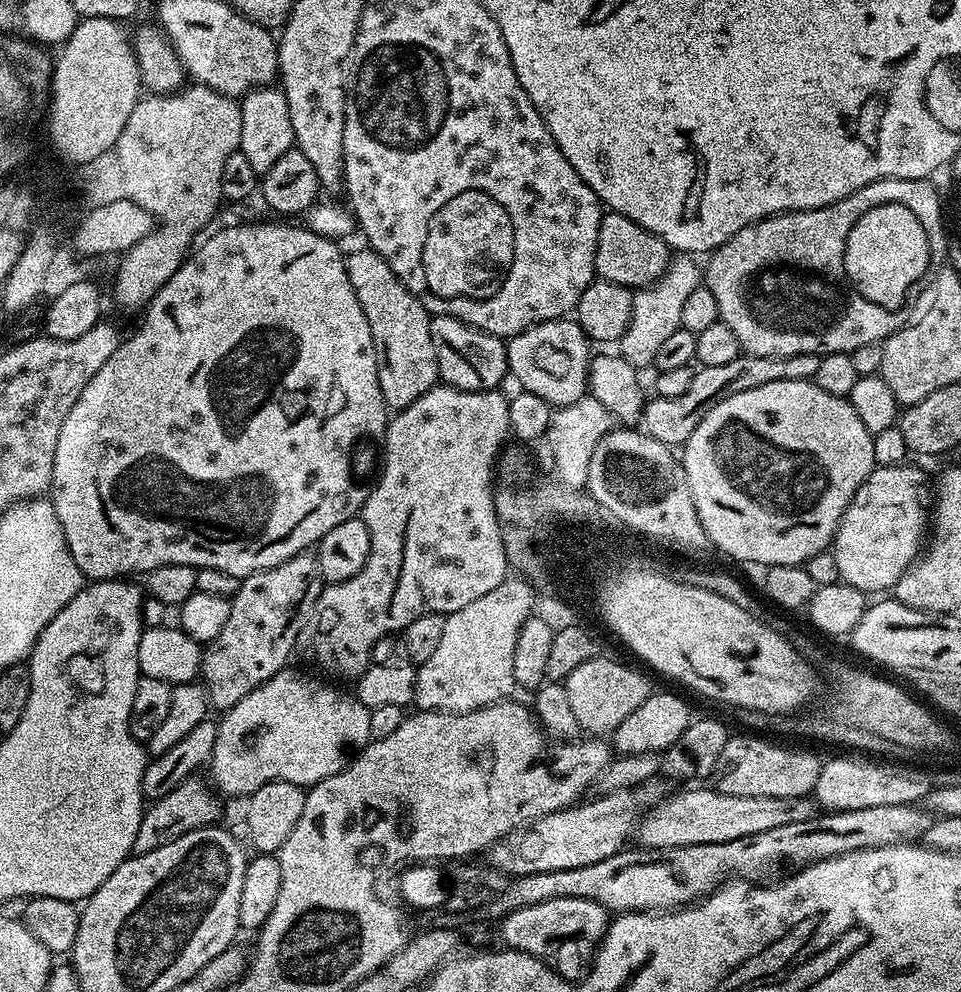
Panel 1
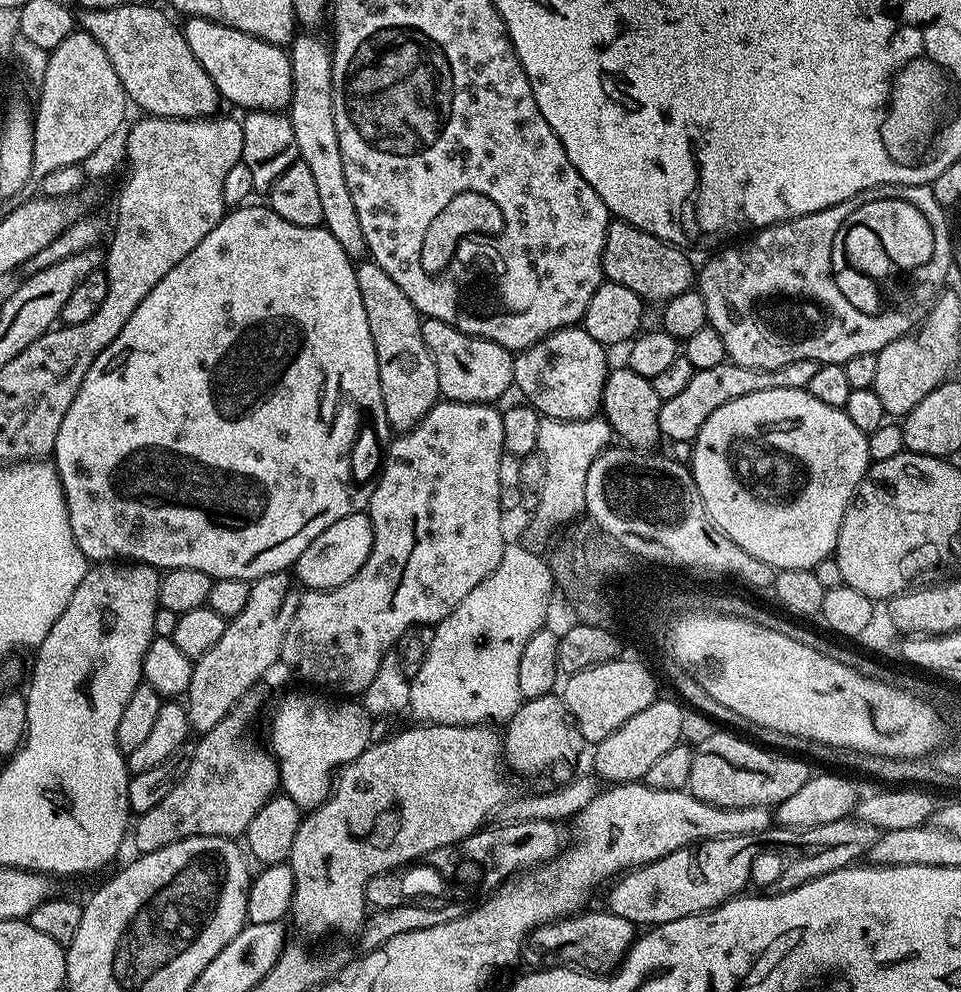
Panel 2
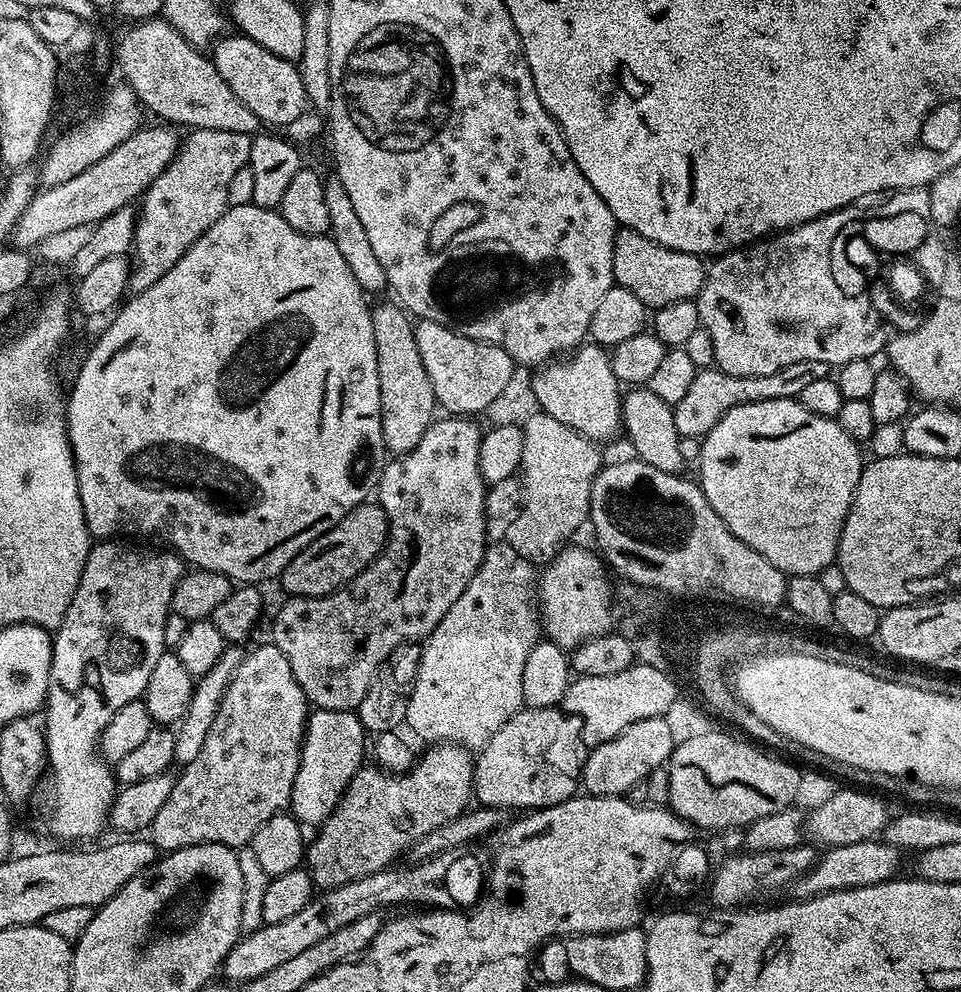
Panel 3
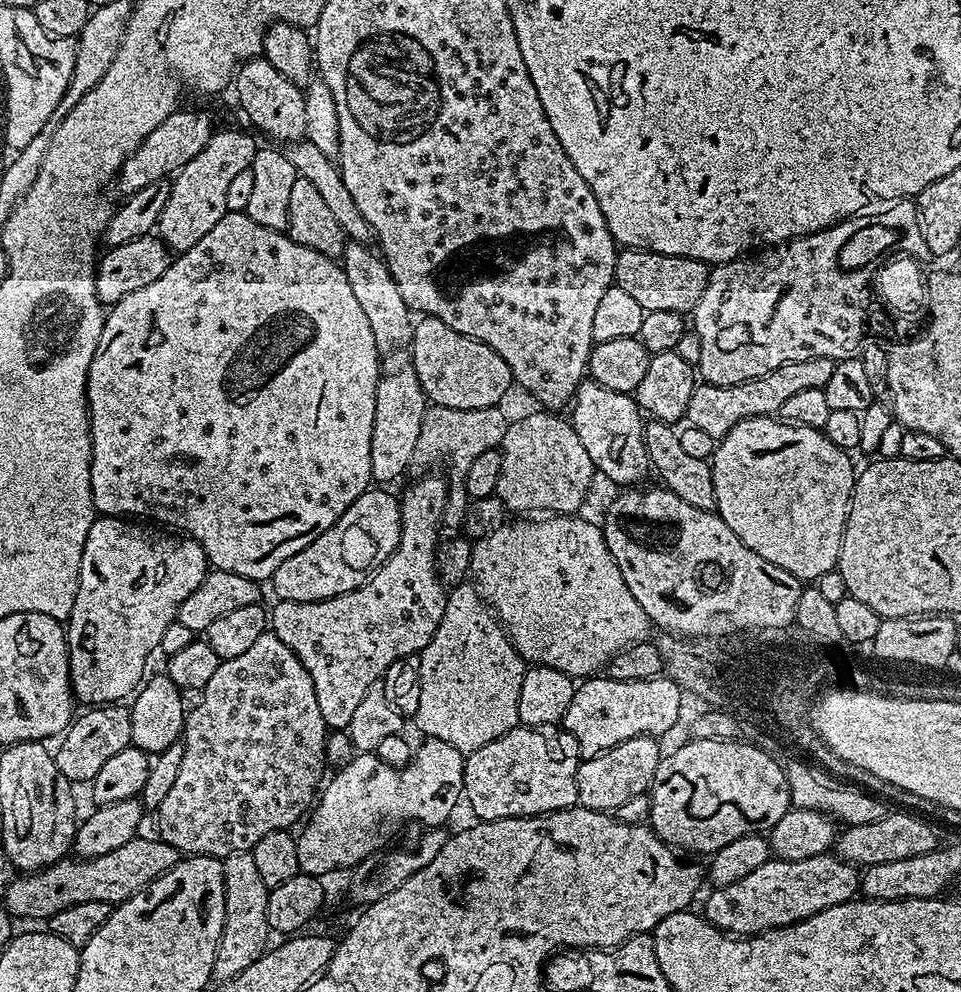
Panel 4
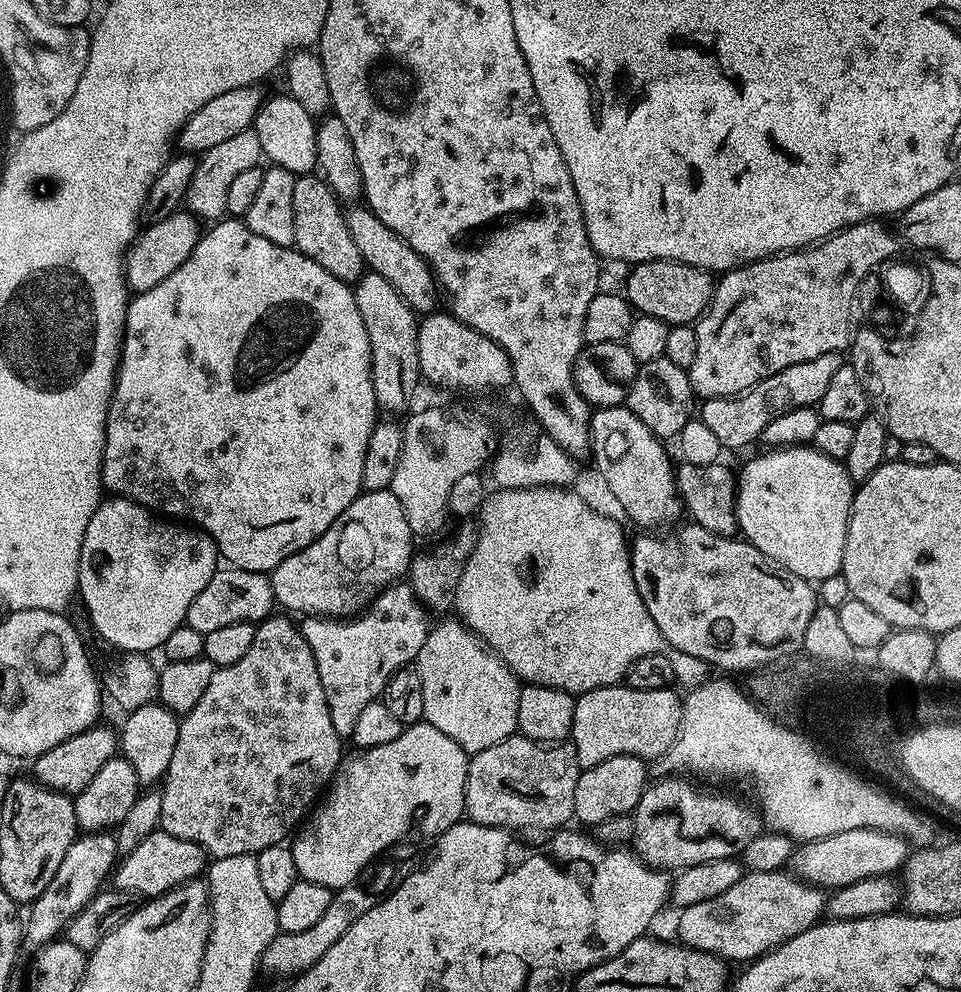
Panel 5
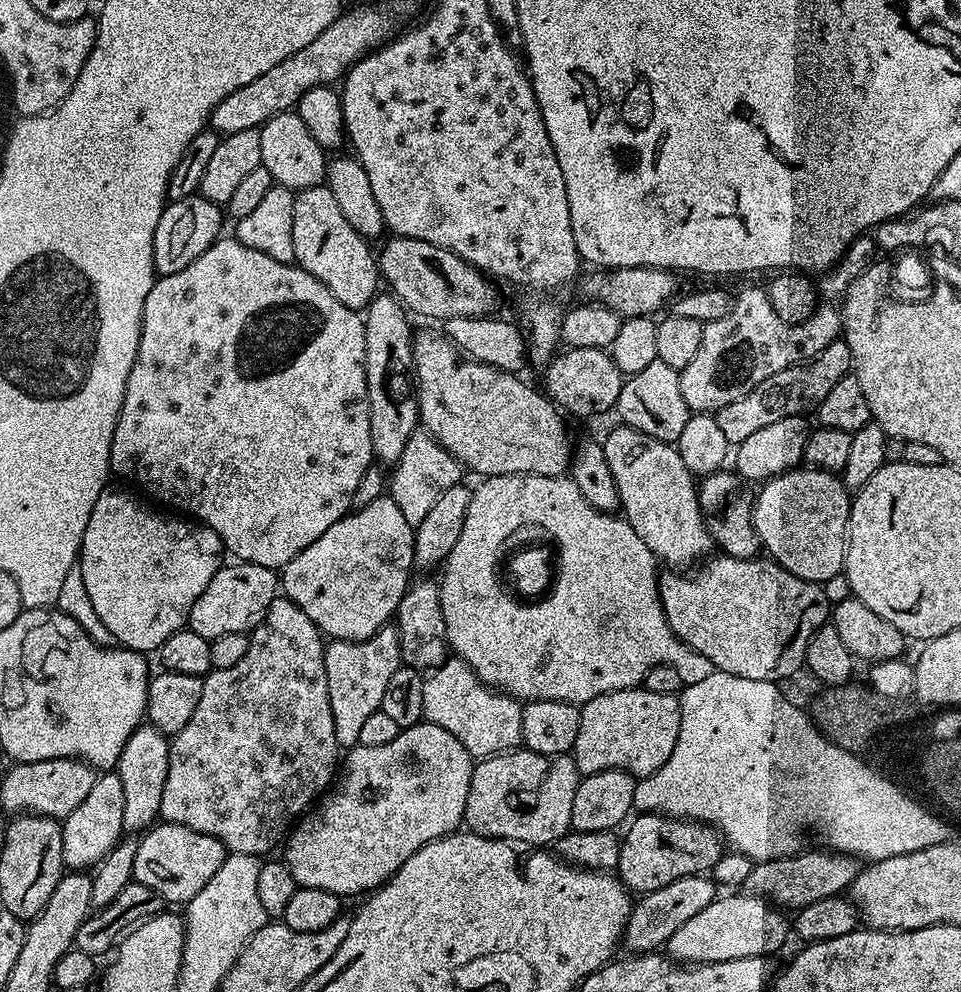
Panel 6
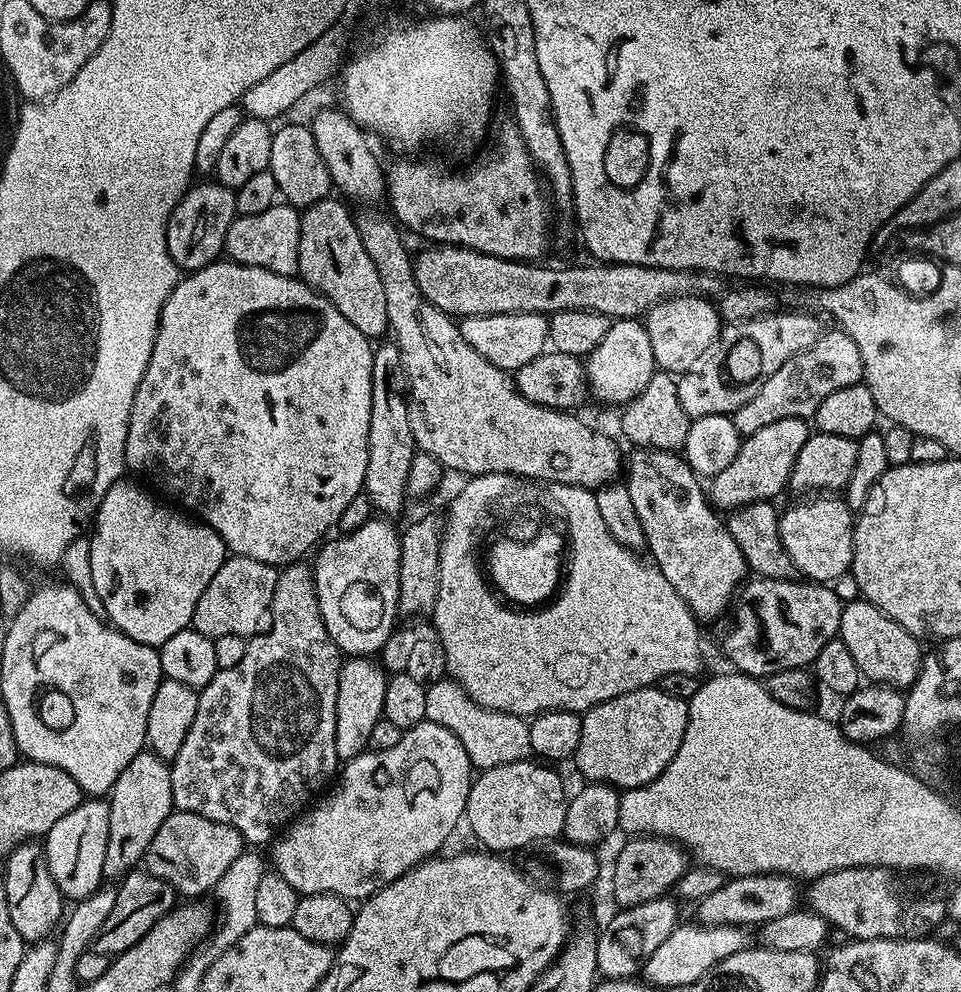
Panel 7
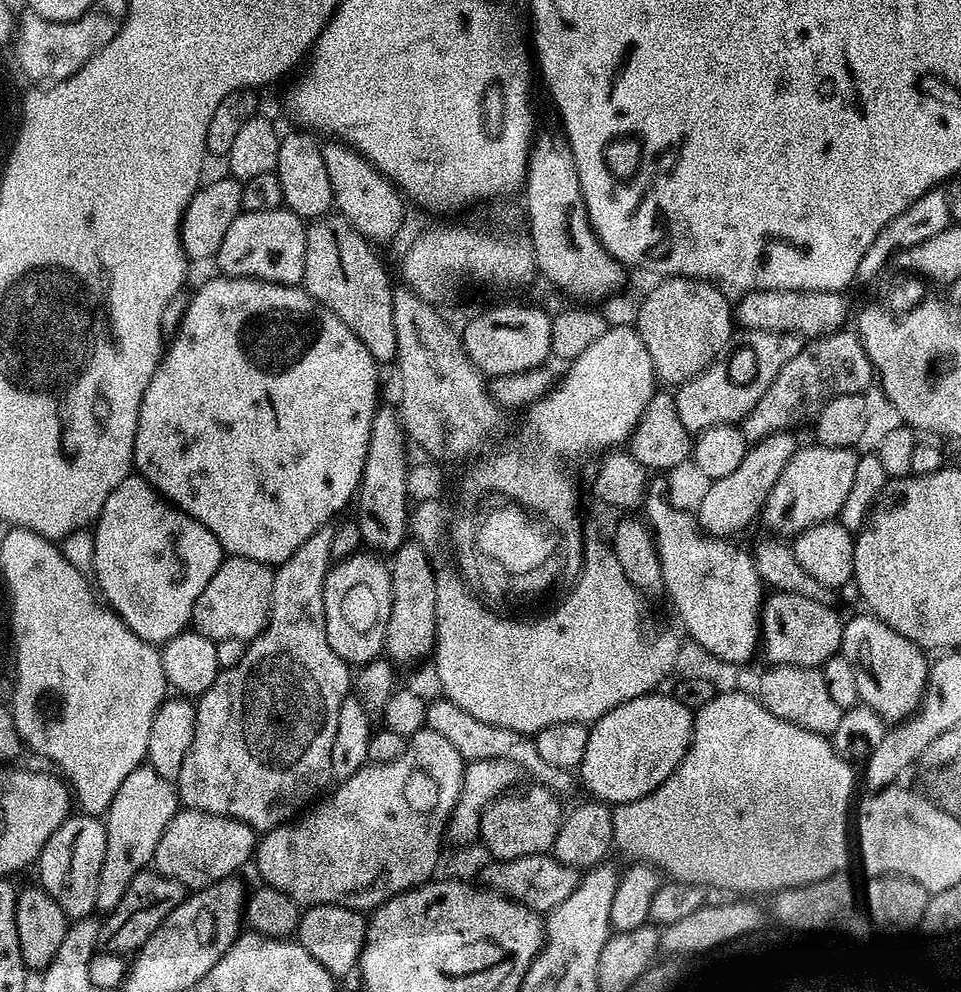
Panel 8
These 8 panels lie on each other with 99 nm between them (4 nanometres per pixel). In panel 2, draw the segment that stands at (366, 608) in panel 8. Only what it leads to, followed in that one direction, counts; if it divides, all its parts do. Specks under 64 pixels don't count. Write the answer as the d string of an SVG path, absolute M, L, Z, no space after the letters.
M351 512L346 518L338 518L334 526L322 530L322 534L302 550L294 565L295 579L308 590L325 592L327 588L337 588L362 570L371 549L372 524L364 512Z

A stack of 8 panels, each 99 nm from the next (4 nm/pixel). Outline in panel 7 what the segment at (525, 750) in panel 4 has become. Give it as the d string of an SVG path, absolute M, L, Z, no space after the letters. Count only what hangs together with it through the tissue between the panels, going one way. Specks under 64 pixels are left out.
M529 758L518 762L506 762L506 766L483 769L473 779L468 795L466 824L472 827L473 834L484 843L481 845L487 851L493 854L512 854L508 852L516 852L519 848L531 849L543 841L557 839L563 833L569 797L564 796L563 778L552 768L555 767Z

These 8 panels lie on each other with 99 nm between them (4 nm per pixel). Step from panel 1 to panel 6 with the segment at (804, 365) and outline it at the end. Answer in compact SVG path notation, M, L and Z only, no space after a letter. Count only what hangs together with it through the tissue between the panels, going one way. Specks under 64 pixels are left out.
M842 338L835 340L812 360L806 360L803 364L786 366L786 370L778 370L778 374L770 374L770 378L766 378L766 382L758 382L758 386L754 386L750 394L738 398L735 402L729 402L727 406L722 406L714 414L715 420L729 446L741 444L758 430L782 418L811 413L820 405L822 398L830 394L830 389L843 376L851 372L850 346Z

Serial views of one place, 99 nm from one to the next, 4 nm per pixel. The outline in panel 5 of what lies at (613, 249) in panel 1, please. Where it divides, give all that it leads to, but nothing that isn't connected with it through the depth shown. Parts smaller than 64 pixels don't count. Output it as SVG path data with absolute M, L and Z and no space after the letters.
M647 260L631 265L626 295L628 303L639 315L658 318L669 326L695 325L712 304L716 289L713 273L698 266L690 266L673 260Z

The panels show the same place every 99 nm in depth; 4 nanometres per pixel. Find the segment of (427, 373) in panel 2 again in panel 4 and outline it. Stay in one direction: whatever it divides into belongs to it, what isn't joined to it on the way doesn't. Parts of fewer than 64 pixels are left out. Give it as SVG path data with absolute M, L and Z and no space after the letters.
M407 351L391 352L380 362L380 381L374 394L374 434L370 434L370 470L372 479L377 485L388 486L391 480L396 480L407 468L413 467L414 450L421 433L422 418L430 405L418 382L418 374L414 370L414 362Z

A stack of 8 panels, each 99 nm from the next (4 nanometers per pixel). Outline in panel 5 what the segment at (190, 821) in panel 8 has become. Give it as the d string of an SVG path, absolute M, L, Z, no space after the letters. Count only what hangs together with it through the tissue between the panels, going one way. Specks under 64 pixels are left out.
M157 830L151 832L144 841L138 842L138 846L134 846L131 854L123 857L115 865L115 887L121 892L151 898L160 896L163 892L169 892L170 889L177 888L179 884L184 884L187 880L197 879L205 868L206 853L203 848L194 842L186 842L186 838L174 838L174 834Z

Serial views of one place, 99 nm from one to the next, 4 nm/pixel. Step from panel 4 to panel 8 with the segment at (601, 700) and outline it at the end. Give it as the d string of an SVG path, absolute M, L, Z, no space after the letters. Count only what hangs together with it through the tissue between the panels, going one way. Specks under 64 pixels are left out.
M657 690L647 692L644 696L630 698L614 710L602 714L589 727L586 738L586 754L582 754L582 762L578 769L578 780L585 784L593 792L597 801L609 806L634 802L646 794L650 794L682 762L686 750L692 741L692 721L694 719L693 709L690 709L676 699L675 695L663 696L663 691Z

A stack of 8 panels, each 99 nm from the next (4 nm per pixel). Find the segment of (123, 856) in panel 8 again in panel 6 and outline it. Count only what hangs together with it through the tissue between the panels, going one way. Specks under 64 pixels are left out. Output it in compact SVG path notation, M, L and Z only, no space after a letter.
M147 722L141 723L124 743L120 761L116 764L114 771L122 778L122 790L126 801L122 809L125 833L140 834L157 823L160 816L162 790L166 786L168 777L169 743L169 737Z

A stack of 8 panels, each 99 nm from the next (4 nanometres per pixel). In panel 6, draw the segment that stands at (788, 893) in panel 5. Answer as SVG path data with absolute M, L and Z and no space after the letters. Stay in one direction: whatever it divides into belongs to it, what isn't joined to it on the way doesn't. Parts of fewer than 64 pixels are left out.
M720 894L717 895L706 910L694 914L669 938L666 952L671 959L685 965L713 964L714 962L730 962L734 958L750 958L751 956L771 957L771 952L776 952L784 943L790 940L790 920L784 916L777 905L769 902L765 897L753 896L751 894Z

